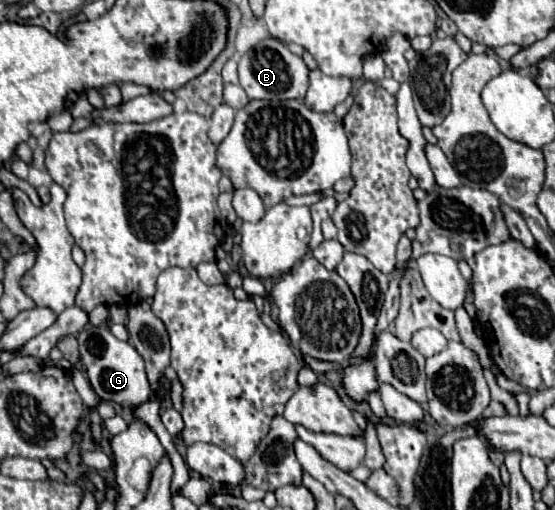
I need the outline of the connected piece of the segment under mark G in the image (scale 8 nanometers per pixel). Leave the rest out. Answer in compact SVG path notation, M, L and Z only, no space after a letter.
M107 325L101 327L85 327L79 335L79 353L81 363L87 367L87 377L93 391L99 395L101 401L113 401L121 407L139 407L151 397L151 385L145 375L145 365L141 355L131 347L127 341L119 341Z

